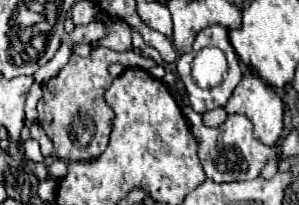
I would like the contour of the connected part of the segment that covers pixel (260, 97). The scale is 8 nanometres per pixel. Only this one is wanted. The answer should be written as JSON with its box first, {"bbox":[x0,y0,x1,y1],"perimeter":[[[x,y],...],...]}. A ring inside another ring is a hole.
{"bbox":[224,70,282,146],"perimeter":[[[248,70],[224,106],[228,114],[246,114],[254,124],[254,136],[266,146],[276,146],[282,136],[282,100],[254,70]]]}

